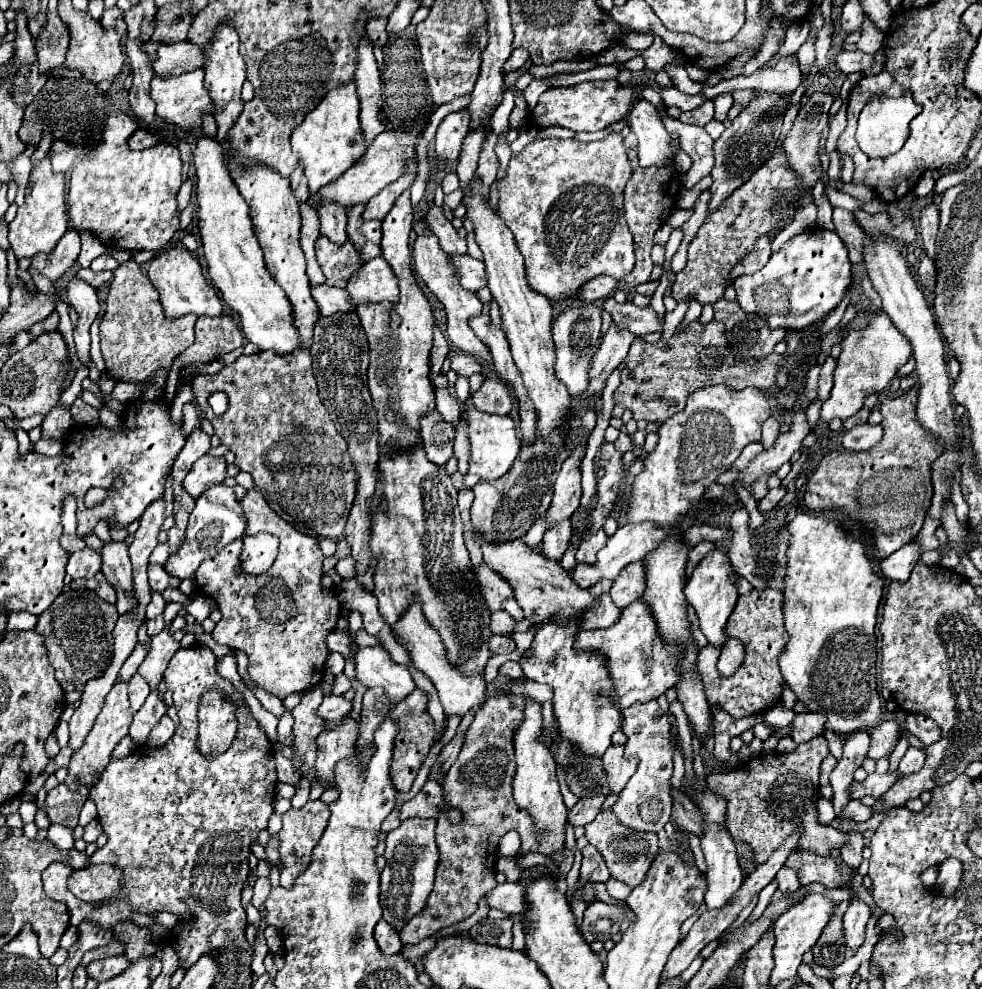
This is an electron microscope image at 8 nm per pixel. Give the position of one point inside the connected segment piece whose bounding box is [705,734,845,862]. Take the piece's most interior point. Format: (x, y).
(770, 796)

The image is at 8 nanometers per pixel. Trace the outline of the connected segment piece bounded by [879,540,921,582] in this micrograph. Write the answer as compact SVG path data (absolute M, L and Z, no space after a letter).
M913 542L905 544L901 550L893 552L889 558L885 558L881 562L881 576L889 582L907 582L911 570L915 568L915 564L919 562L921 550L919 546Z

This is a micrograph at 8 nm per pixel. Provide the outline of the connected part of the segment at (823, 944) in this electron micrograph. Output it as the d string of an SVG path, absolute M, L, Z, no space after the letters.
M841 902L835 906L835 912L829 920L829 924L825 926L821 938L815 942L813 950L813 960L819 966L827 966L833 968L837 964L841 964L845 960L845 938L843 938L843 926L841 926L841 918L847 910L849 902Z

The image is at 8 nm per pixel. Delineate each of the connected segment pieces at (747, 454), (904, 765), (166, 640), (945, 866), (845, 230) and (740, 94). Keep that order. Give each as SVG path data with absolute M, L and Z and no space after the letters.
M753 442L753 444L745 446L745 450L741 452L741 456L737 458L737 470L745 468L747 464L751 464L761 452L763 452L763 444L761 444L761 442Z
M909 746L909 750L905 752L903 760L899 762L899 774L901 774L901 776L913 774L913 772L921 770L923 762L925 762L925 754L923 754L923 750L919 750L919 748L915 748L915 746Z
M167 626L157 636L151 638L150 647L147 658L139 666L139 674L149 682L153 690L157 690L171 658L180 648L180 643L169 634L169 626Z
M947 858L939 866L939 878L937 886L943 896L953 896L953 886L949 884L961 884L963 882L963 864L957 858Z
M833 208L833 224L837 236L843 240L843 244L849 250L849 260L851 264L863 262L863 252L865 252L865 232L857 226L853 214L843 208Z
M735 90L733 92L735 102L733 102L731 110L729 110L729 120L737 118L741 114L741 110L745 110L751 104L751 100L755 100L755 96L757 96L755 90Z

